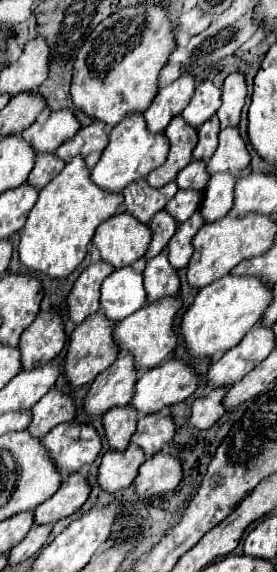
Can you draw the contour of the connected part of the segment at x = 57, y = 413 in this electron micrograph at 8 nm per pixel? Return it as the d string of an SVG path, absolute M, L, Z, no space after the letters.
M51 389L45 397L41 397L31 407L31 423L27 431L35 439L43 439L55 425L73 421L75 417L75 403L69 395Z

